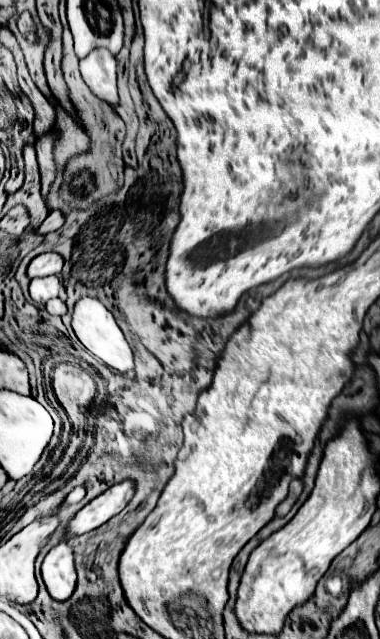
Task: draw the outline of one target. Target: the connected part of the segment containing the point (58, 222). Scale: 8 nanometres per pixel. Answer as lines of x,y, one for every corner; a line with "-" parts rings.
55,209
55,211
49,213
49,217
43,221
43,227
39,227
37,233
39,235
47,235
49,231
57,231
63,225
63,221
65,221
65,215
59,209

